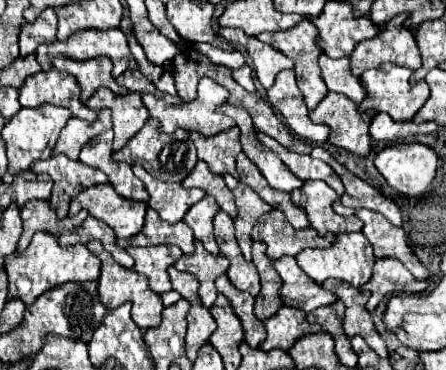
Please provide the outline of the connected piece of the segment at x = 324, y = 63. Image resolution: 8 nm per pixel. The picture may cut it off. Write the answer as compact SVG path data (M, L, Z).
M321 55L319 65L321 65L321 73L329 91L345 93L355 103L361 103L365 99L365 87L361 85L361 77L351 73L347 57L331 59L327 55Z

